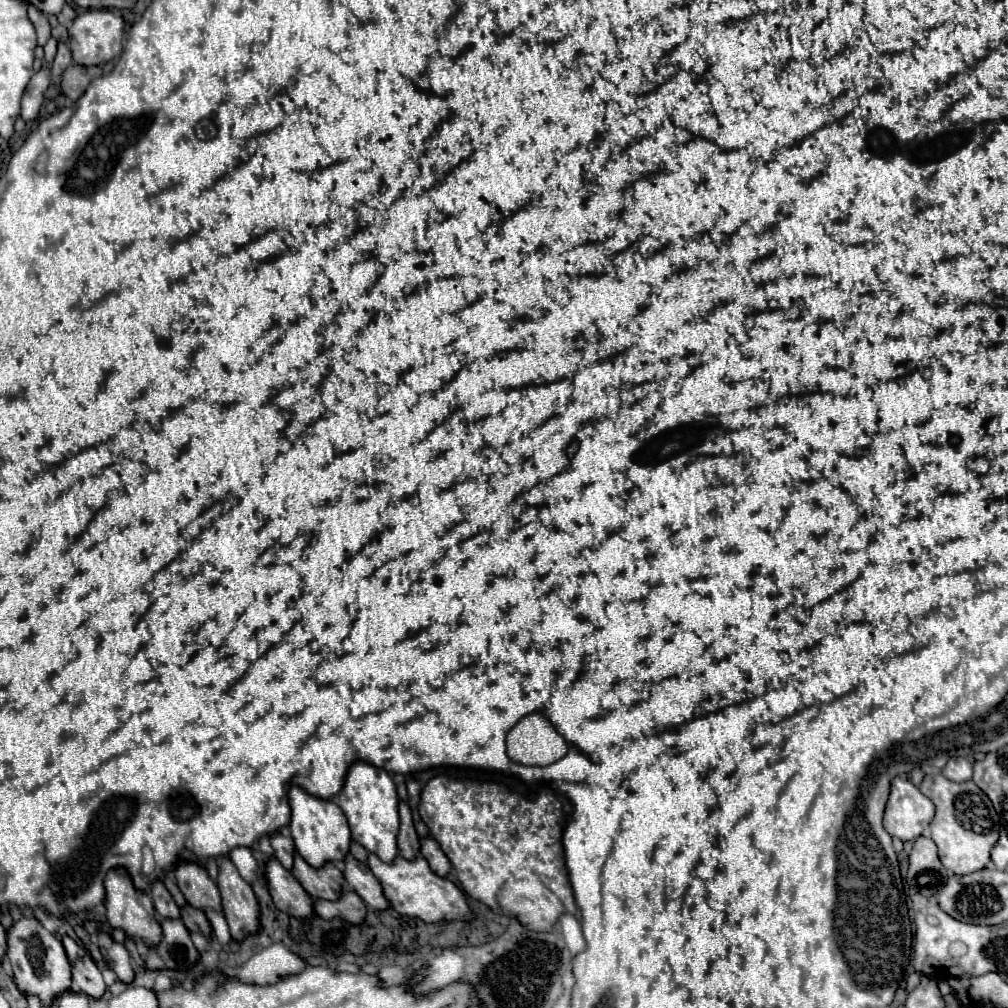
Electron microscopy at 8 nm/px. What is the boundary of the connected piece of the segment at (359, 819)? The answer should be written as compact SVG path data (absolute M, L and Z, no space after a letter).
M356 762L346 774L344 788L334 798L334 802L344 810L352 838L364 846L368 852L380 856L382 862L394 862L398 856L398 794L390 774L366 762Z

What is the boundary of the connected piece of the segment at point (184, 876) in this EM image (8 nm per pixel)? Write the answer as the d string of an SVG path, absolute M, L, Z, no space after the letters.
M180 862L174 870L178 878L178 886L188 900L190 906L198 910L216 910L222 912L222 898L218 892L218 886L210 880L204 866L198 866L194 862Z

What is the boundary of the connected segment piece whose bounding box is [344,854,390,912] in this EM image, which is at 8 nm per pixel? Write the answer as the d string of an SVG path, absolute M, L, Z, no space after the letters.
M346 856L344 860L346 870L344 870L344 878L346 882L354 888L354 892L374 910L382 912L390 906L390 902L386 902L386 894L382 894L382 886L378 882L378 878L374 878L374 874L370 872L370 868L362 862L358 862L354 856Z

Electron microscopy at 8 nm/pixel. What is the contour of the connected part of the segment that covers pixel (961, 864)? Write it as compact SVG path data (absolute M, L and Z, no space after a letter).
M942 774L926 776L920 784L920 792L928 796L936 806L936 816L932 818L930 830L932 840L938 846L942 864L958 876L966 876L988 868L992 864L990 850L998 842L998 820L1000 820L988 796L974 782L956 784L944 778Z

